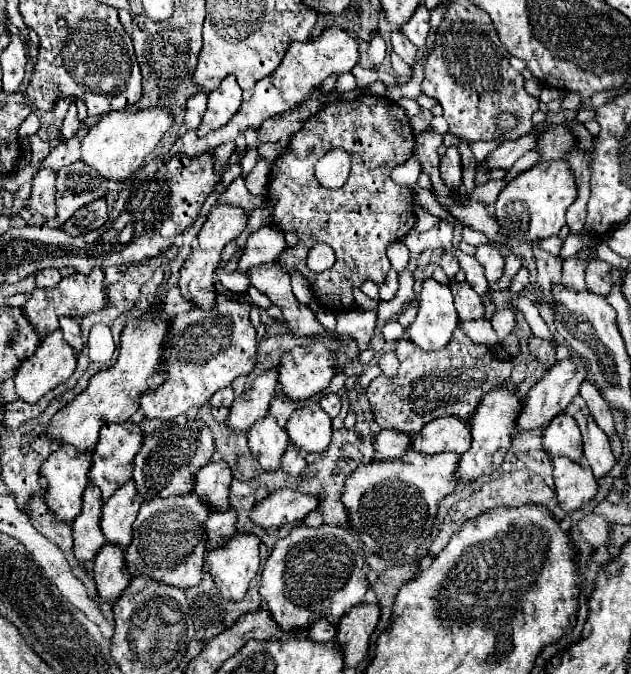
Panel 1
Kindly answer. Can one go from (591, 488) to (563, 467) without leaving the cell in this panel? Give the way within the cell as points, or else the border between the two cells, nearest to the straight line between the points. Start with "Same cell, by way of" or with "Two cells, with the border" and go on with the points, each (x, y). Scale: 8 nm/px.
Same cell, by way of (579, 478)

